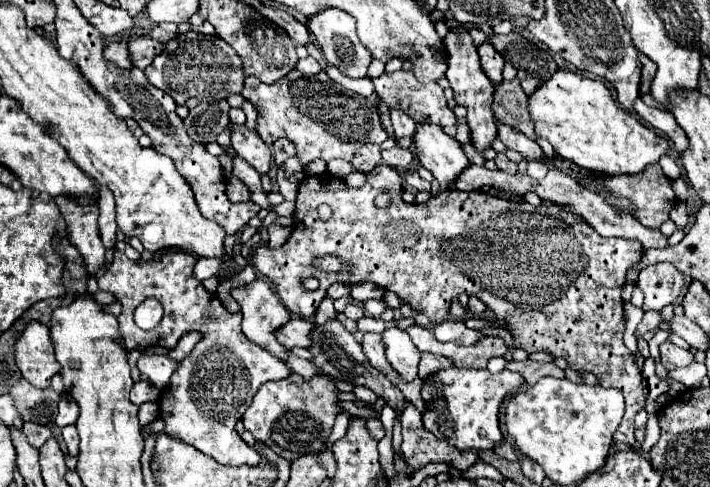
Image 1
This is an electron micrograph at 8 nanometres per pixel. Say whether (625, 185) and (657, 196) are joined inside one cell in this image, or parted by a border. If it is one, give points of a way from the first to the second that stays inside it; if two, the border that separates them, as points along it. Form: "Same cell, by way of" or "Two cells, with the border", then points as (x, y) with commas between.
Same cell, by way of (641, 187)

